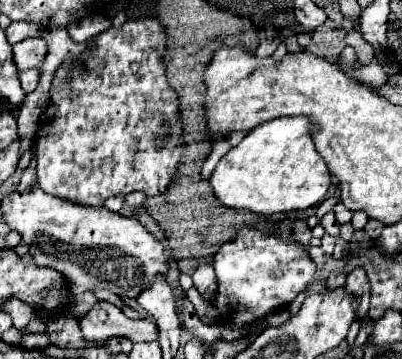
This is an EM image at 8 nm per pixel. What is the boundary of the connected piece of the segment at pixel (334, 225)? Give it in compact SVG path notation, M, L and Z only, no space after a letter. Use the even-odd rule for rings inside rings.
M330 211L330 213L326 213L326 215L322 217L322 221L320 221L320 225L324 227L324 231L326 231L326 233L330 233L330 235L334 235L334 237L338 239L338 243L342 241L342 239L340 239L340 223L336 221L336 213L334 213L334 211Z

